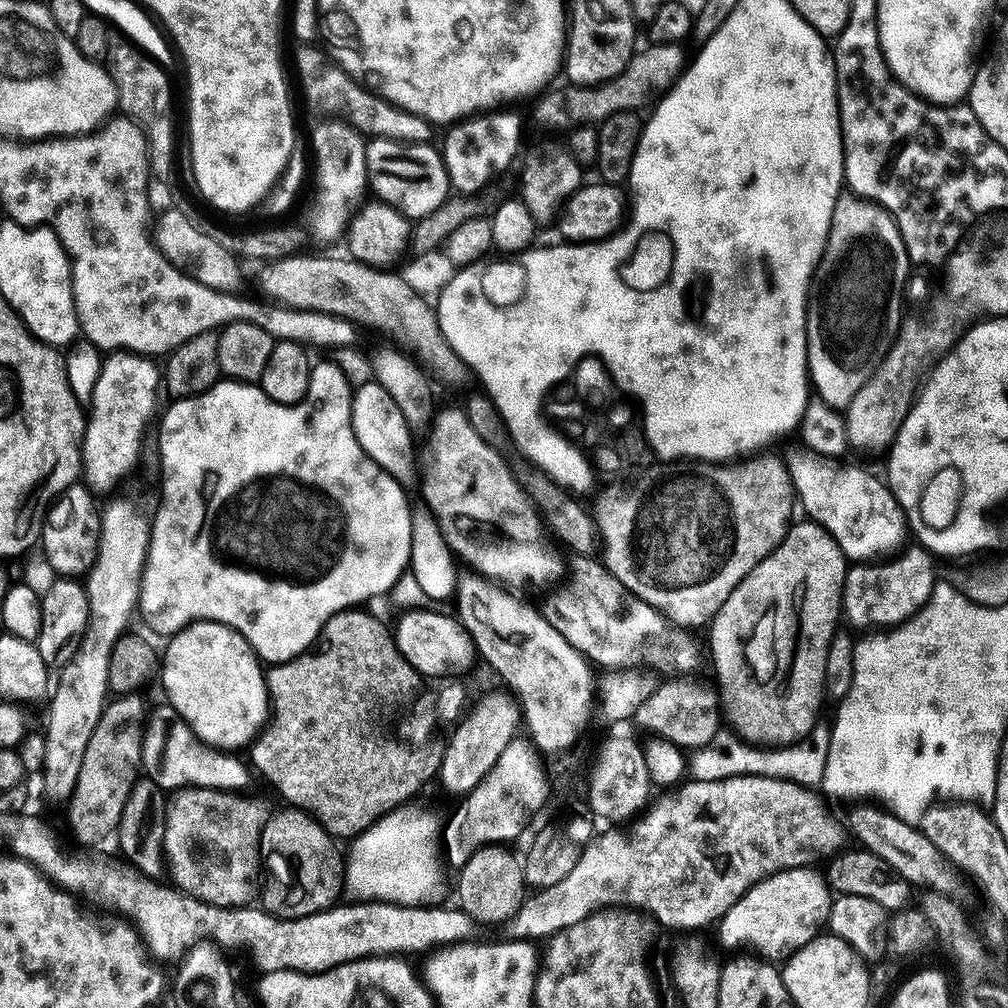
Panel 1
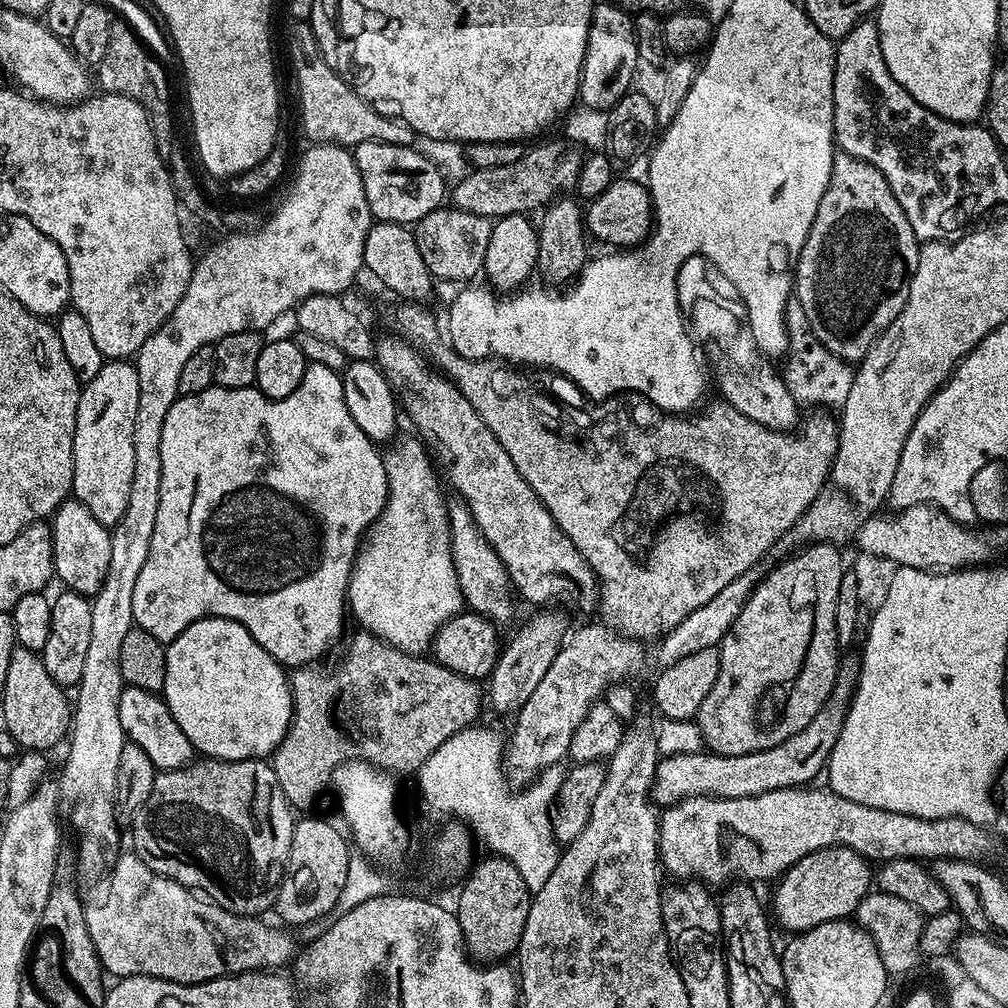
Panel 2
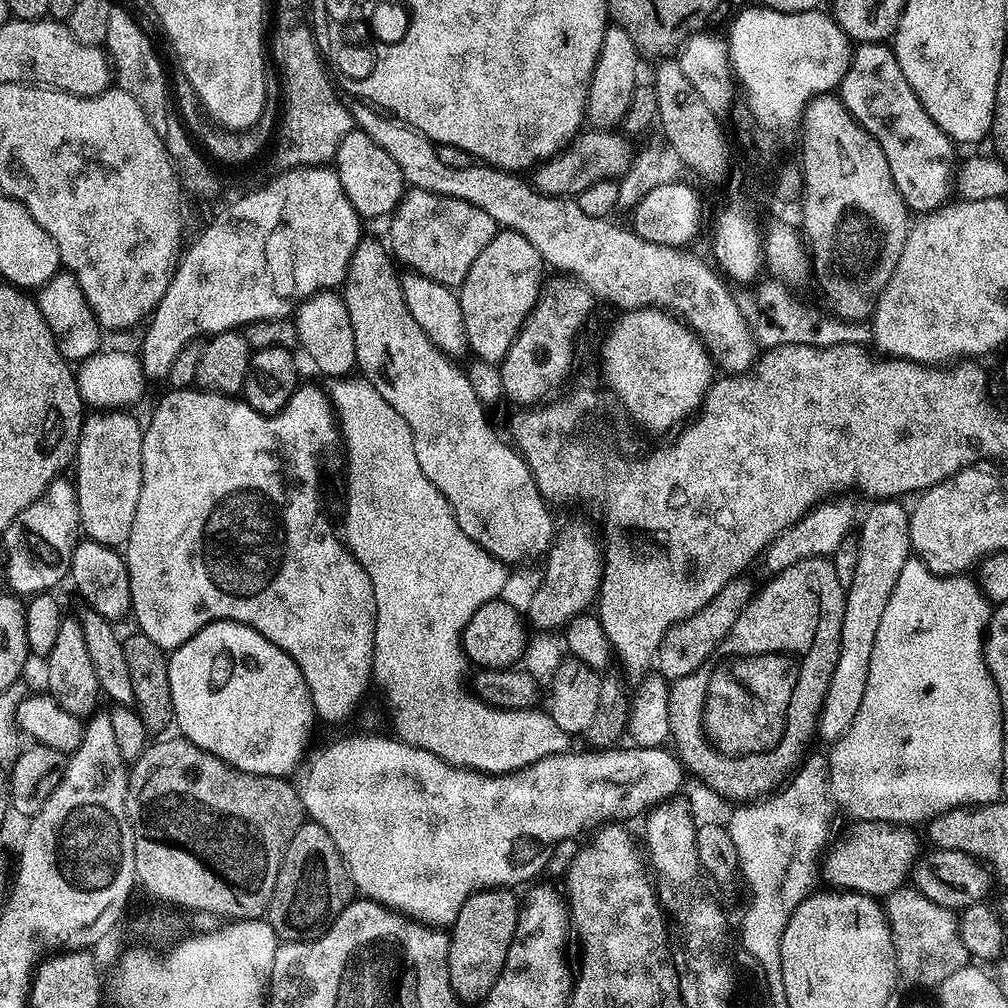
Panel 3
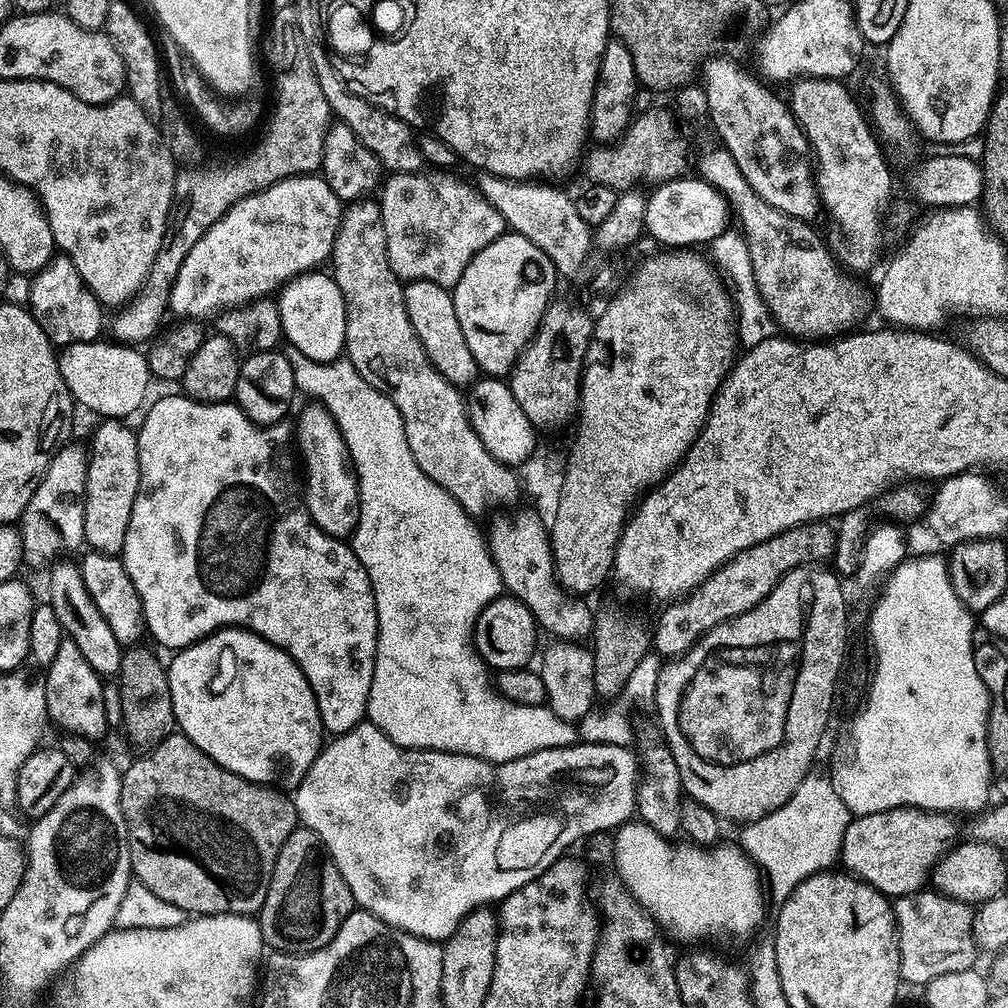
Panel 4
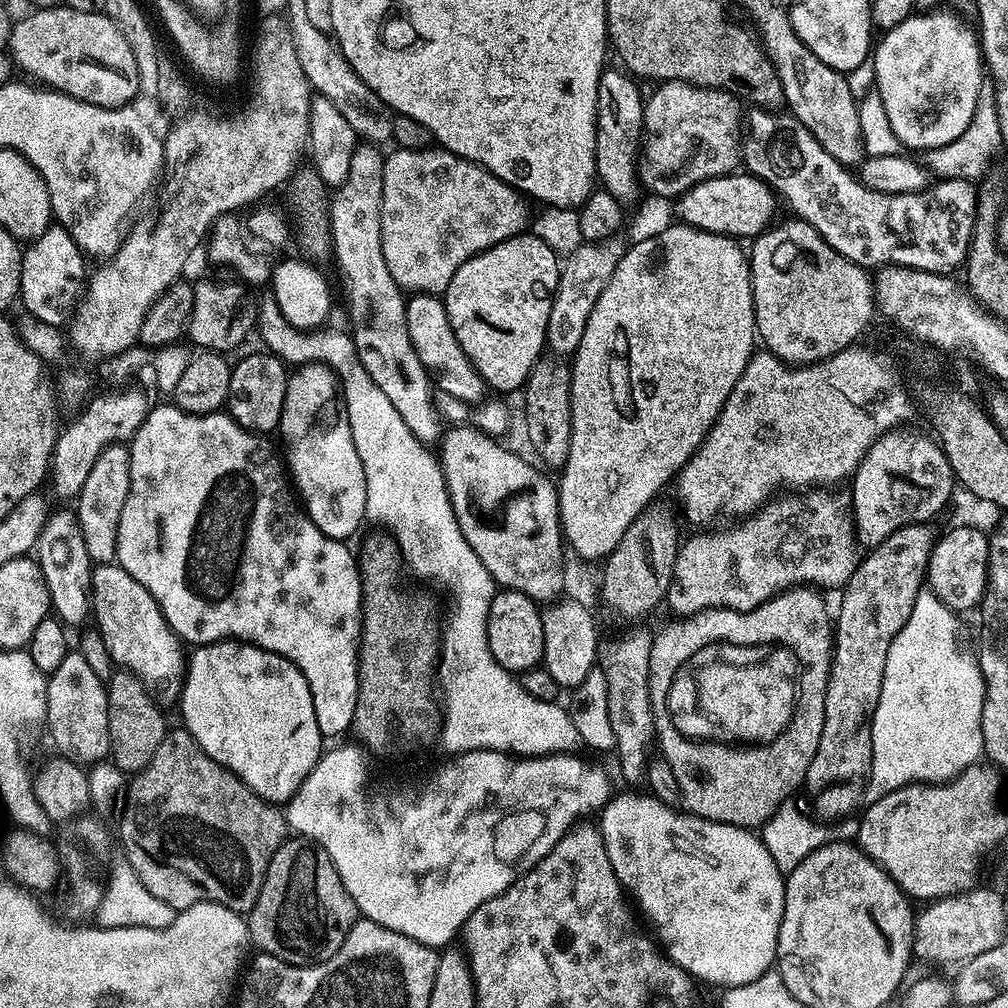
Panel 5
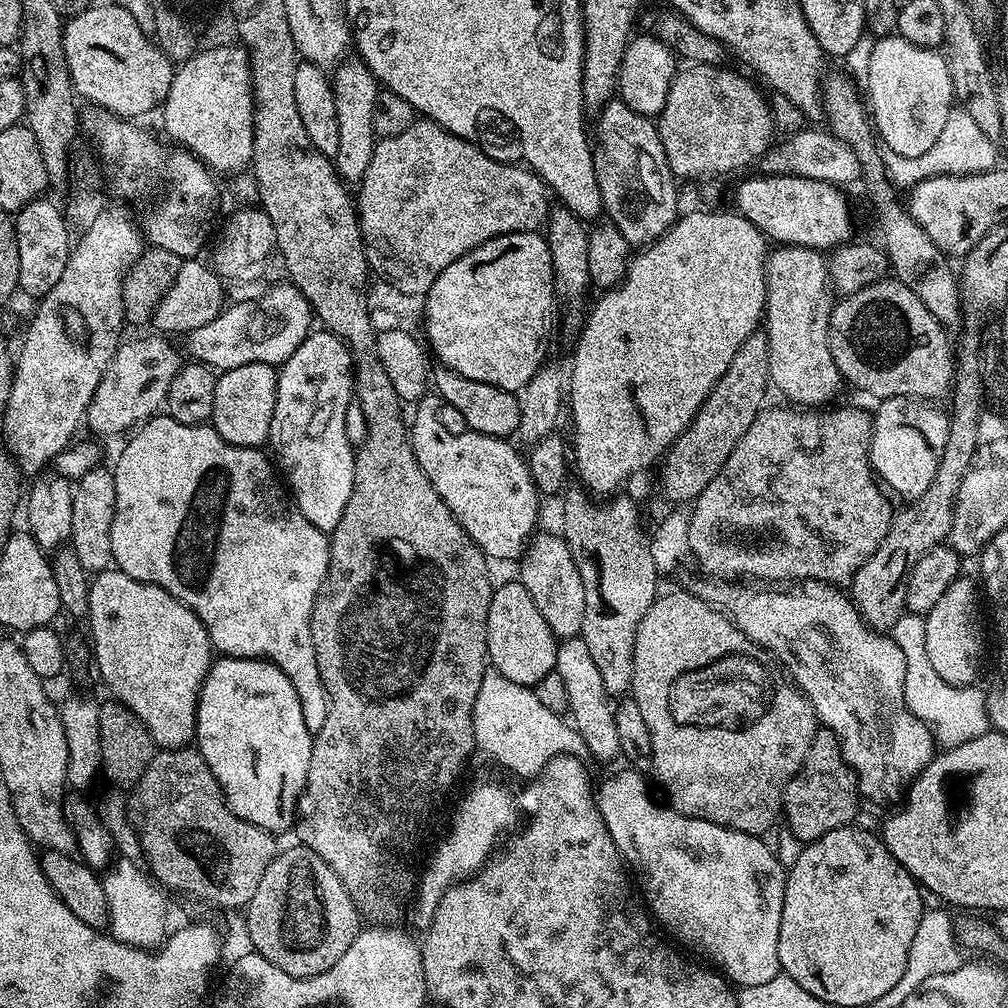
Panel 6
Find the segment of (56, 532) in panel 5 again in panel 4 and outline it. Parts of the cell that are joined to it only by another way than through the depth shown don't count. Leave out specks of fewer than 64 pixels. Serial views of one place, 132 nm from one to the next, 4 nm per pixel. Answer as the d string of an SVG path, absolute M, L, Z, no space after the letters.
M62 560L51 565L53 568L48 576L47 603L52 605L54 614L58 614L58 622L62 622L65 637L72 640L78 650L82 650L86 662L90 662L90 666L94 666L101 677L113 677L120 670L122 645L118 638L114 638L110 626L106 626L106 618L102 618L98 606L94 606L94 598L90 590L86 590L86 582L82 582L79 563L71 564L68 560Z

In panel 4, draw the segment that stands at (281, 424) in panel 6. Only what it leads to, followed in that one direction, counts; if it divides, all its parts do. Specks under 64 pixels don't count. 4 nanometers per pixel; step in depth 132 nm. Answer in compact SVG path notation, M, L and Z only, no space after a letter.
M310 402L295 425L296 448L304 462L306 482L304 497L307 510L316 525L336 539L345 539L355 531L360 516L359 492L351 456L341 430L328 409L318 402Z

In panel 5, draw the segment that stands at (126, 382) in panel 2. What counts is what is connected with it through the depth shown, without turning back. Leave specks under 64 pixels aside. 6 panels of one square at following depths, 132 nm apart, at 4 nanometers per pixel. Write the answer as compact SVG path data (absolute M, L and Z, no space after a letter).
M111 444L104 448L94 462L90 475L86 477L86 486L82 486L80 495L75 497L74 511L82 538L86 538L86 550L93 565L111 564L118 550L118 522L122 518L122 506L126 506L126 494L130 490L130 454L124 444Z

